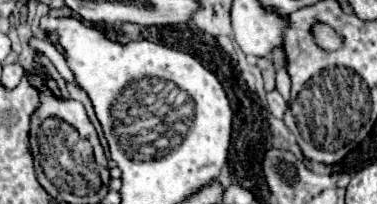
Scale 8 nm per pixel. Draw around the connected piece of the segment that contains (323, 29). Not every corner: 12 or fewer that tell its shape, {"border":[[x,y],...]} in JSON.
{"border":[[324,23],[314,25],[322,49],[342,47],[342,37]]}

